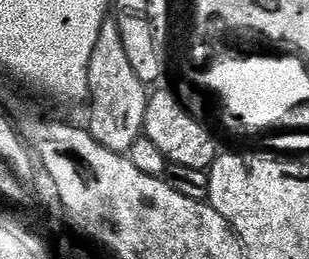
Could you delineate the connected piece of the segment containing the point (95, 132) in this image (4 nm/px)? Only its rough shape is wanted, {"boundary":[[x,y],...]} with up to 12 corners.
{"boundary":[[101,24],[89,56],[93,140],[130,155],[149,86],[121,28]]}

